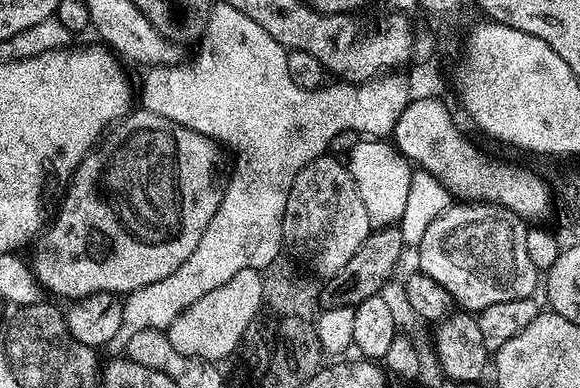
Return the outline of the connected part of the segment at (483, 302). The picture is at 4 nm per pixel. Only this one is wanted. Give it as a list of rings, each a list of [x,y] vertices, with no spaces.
[[[455,202],[447,211],[440,214],[440,216],[432,222],[427,230],[425,230],[425,236],[421,238],[421,242],[418,244],[421,254],[421,262],[419,271],[424,276],[433,278],[433,282],[437,282],[441,286],[445,286],[445,290],[449,290],[452,301],[460,309],[466,310],[472,314],[477,314],[481,310],[485,310],[485,306],[493,306],[496,302],[514,302],[516,298],[529,298],[535,296],[537,290],[535,287],[540,287],[541,284],[541,272],[536,269],[532,262],[529,260],[528,251],[526,250],[526,238],[529,233],[528,225],[524,219],[519,217],[517,213],[511,212],[507,208],[503,208],[501,205],[488,204],[488,203],[466,203]]]

